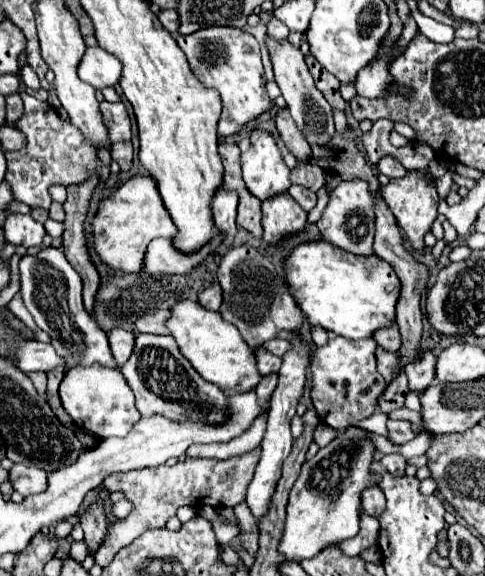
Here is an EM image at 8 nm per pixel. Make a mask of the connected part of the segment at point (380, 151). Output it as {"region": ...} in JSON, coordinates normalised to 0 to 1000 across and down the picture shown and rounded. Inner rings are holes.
{"region":[[[779,208],[767,215],[767,226],[759,233],[746,233],[746,250],[755,257],[763,285],[775,288],[775,281],[784,281],[784,274],[808,271],[833,288],[833,271],[825,271],[825,257],[812,257],[800,243],[808,219],[812,215],[804,208]]]}

